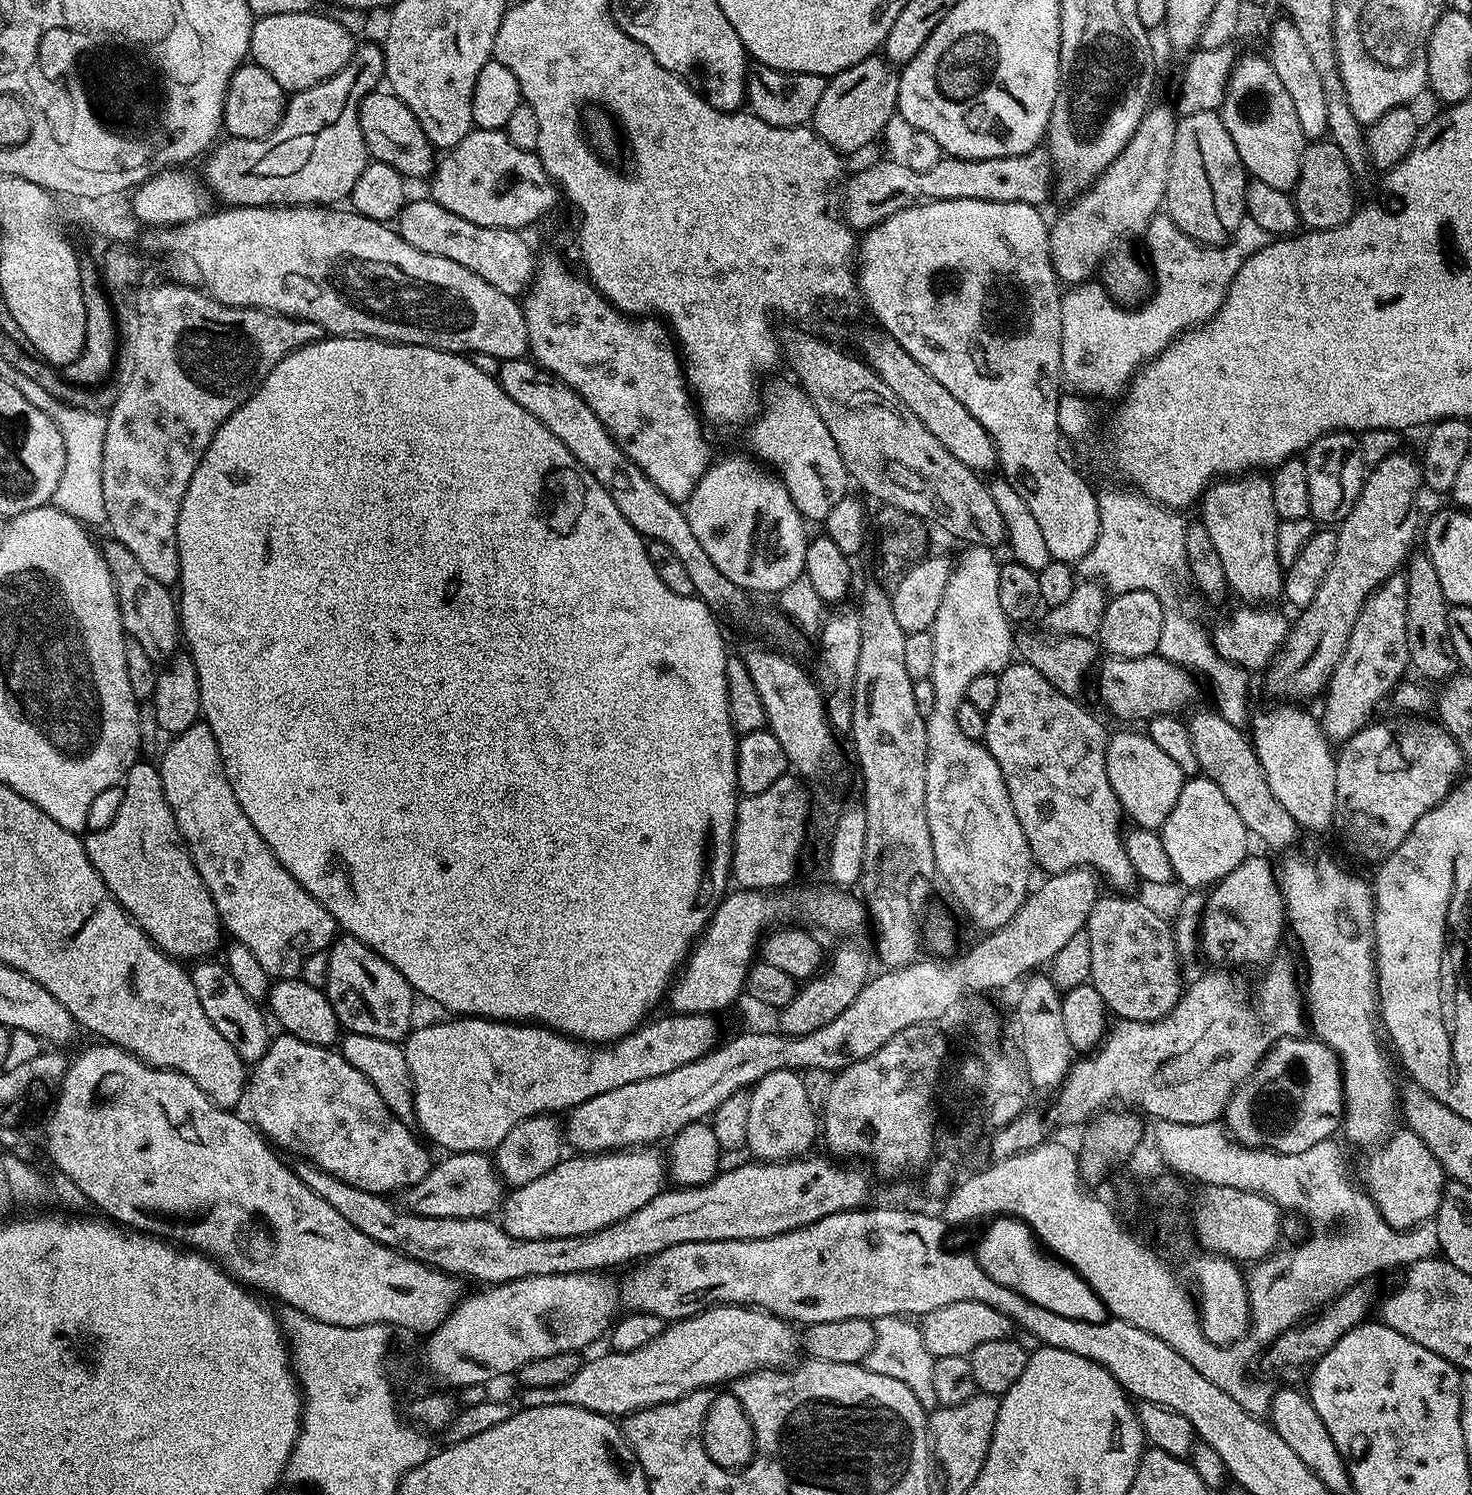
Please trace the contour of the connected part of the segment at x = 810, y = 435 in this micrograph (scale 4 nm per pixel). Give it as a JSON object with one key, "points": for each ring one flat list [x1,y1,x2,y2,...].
{"points":[[795,383,772,384,762,396,762,411,747,425,748,448,757,461,763,462,785,484,793,499,794,506,801,513,805,521,822,522,835,504,849,495,850,477,846,466,842,462,842,454,838,454,838,446,834,438,830,438,830,430,826,430,826,422,818,418,818,410,804,393,804,389]]}

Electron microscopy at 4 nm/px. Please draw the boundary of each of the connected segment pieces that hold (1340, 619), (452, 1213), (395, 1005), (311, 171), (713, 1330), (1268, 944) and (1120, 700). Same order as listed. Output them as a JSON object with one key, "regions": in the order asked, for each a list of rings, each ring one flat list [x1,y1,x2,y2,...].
{"regions":[[[1395,452,1375,464,1364,477,1354,510,1350,510,1338,526,1330,570,1326,570,1326,578,1322,578,1314,602,1303,608,1297,615,1300,617,1289,627,1288,639,1270,665,1280,698,1300,702,1303,696,1319,697,1327,689,1328,680,1346,650,1350,630,1354,630,1354,622,1358,622,1358,614,1364,609,1369,594,1383,580,1397,575,1399,568,1396,567,1409,559,1412,539,1418,536,1416,491,1422,488,1422,464,1406,452]],[[453,1152,443,1158,441,1164,433,1163,429,1167,422,1182,414,1188,403,1189,403,1207,426,1218,491,1217,506,1195,506,1185,496,1171,493,1157,483,1152]],[[347,934,337,935,327,949,328,965,326,966,326,986,322,991,334,1006,334,1014,338,1018,341,1029,354,1034,370,1034,370,1038,386,1038,397,1042,403,1041,414,1027,412,1021,412,999,414,993,406,978,386,958,374,954,370,946,358,942,358,938]],[[379,43,364,44,355,49,350,58,350,62,346,62,346,66,342,66,342,70,338,70,338,74,334,74,326,82,322,82,318,86,314,86,305,92,297,92,284,105,284,116,280,119,280,124,266,138,254,138,253,140,237,140,235,138,224,138,219,141,207,153,204,164,204,176,202,175,203,183,206,185,207,191,212,192,220,200,225,200,223,203,228,206,336,206,341,202,347,201,351,197,354,190,354,182,358,182,358,178,362,174,362,170,370,162,368,147,362,138,362,130,358,122,358,110,362,98,366,94,377,91,376,84,385,79,384,74,384,50]],[[718,1304,700,1312,697,1316,687,1316,685,1320,671,1321,654,1338,654,1342,646,1342,642,1350,629,1352,605,1351,605,1356,596,1356,593,1360,585,1359,581,1363,578,1374,570,1378,570,1382,562,1382,556,1387,532,1387,523,1389,521,1405,526,1408,538,1406,566,1405,578,1406,603,1416,624,1418,644,1408,653,1408,659,1404,669,1404,699,1388,715,1389,716,1384,727,1385,740,1376,748,1376,752,1372,760,1372,763,1368,780,1368,788,1366,797,1359,798,1332,789,1321,781,1316,771,1316,758,1308,750,1308,742,1304]],[[1249,854,1237,868,1230,870,1230,874,1217,880,1207,893,1198,937,1202,952,1216,966,1264,966,1277,955,1276,947,1283,936,1286,936,1286,913,1277,869,1266,857]],[[1157,654,1138,658,1108,656,1099,661,1094,680,1095,676,1096,692,1100,695,1101,702,1108,707,1110,715,1117,716,1120,720,1141,722,1147,722,1161,714,1180,714,1183,713,1183,708,1191,709,1198,681,1197,677,1182,665,1176,665]]]}

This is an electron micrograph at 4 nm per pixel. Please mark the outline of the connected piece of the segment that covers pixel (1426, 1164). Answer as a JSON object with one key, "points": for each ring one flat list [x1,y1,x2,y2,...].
{"points":[[1405,1126,1397,1127,1383,1143,1373,1147,1365,1156,1368,1157,1360,1168,1360,1176,1364,1179,1363,1191,1367,1192,1377,1212,1391,1228,1411,1230,1435,1217,1442,1202,1446,1175,1438,1158,1418,1134]]}

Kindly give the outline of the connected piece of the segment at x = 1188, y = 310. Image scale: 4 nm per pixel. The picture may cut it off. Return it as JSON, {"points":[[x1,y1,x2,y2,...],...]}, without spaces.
{"points":[[1158,214,1148,223,1148,229,1143,234,1142,243,1152,251,1150,272,1154,277,1154,287,1150,295,1139,306,1121,306,1103,290,1097,292,1083,292,1080,286,1072,286,1061,295,1062,306,1062,366,1060,374,1065,385,1068,384,1076,392,1085,392,1088,396,1116,396,1127,389,1131,379,1155,356,1160,355,1163,348,1167,348,1176,337,1195,328,1197,324,1204,324,1222,306,1228,293,1230,282,1234,274,1262,246,1270,242,1268,233,1258,226,1258,222,1245,219,1238,226,1235,236,1230,243,1223,246,1199,244,1192,240,1167,214]]}

